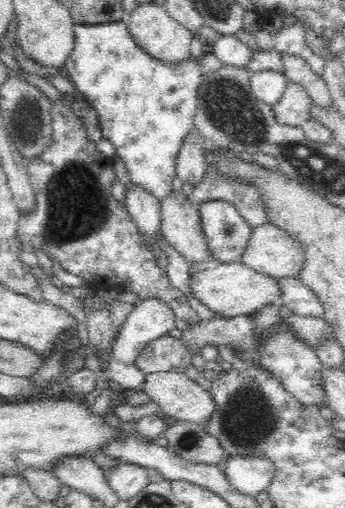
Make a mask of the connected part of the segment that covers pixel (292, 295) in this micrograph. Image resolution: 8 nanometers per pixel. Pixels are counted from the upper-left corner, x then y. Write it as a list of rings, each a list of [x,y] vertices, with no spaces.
[[[299,277],[277,279],[277,281],[282,292],[282,309],[304,317],[322,316],[322,301]]]

